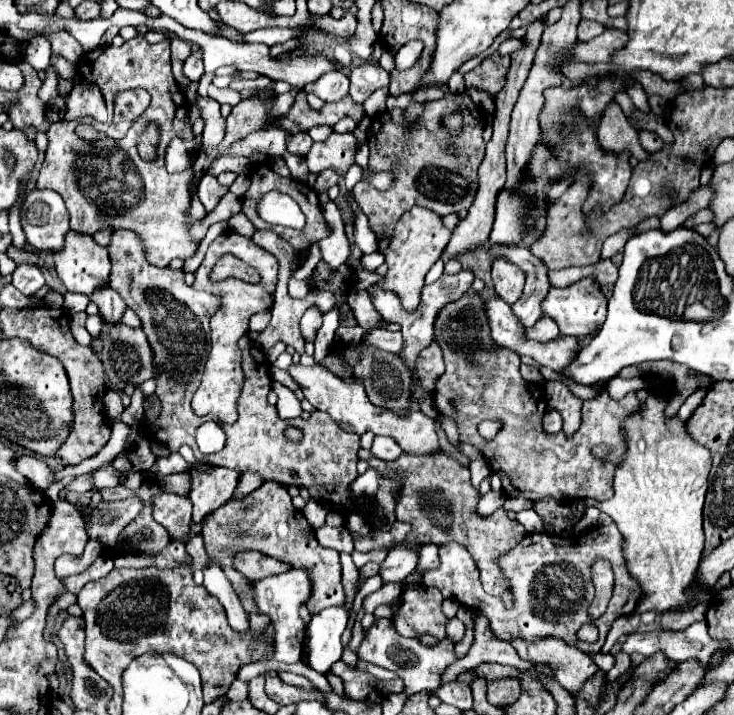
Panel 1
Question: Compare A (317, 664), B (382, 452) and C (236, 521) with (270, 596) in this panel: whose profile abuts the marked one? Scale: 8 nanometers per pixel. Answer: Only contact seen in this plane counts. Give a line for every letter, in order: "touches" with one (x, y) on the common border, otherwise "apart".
A: touches (304, 641)
B: apart
C: touches (308, 579)

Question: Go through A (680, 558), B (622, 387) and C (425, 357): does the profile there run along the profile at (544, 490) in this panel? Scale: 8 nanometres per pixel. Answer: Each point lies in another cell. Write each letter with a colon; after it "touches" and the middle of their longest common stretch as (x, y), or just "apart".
A: touches (612, 486)
B: touches (617, 399)
C: touches (443, 362)

